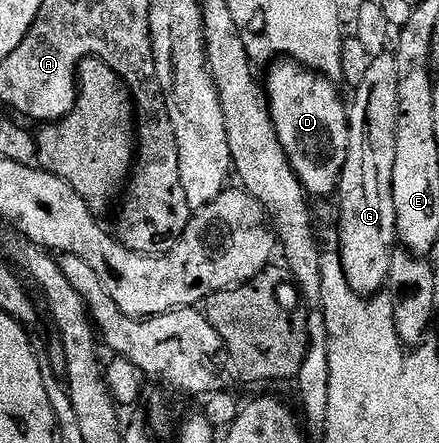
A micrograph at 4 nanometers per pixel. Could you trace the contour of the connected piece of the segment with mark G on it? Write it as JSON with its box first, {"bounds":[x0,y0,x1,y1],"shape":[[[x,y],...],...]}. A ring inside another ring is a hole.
{"bounds":[339,53,399,295],"shape":[[[393,53],[374,57],[363,83],[355,86],[349,111],[347,163],[341,172],[341,249],[339,256],[345,281],[357,294],[377,295],[386,288],[393,251],[398,244],[393,172],[395,135],[399,115],[399,71]]]}

